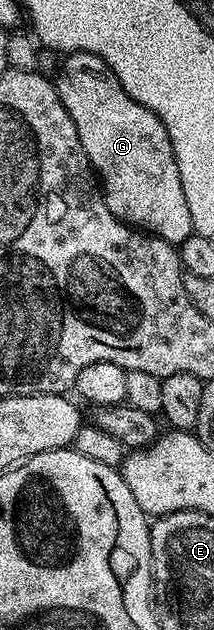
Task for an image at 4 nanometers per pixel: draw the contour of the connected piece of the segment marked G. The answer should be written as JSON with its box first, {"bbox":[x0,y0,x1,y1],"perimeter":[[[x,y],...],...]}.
{"bbox":[56,53,194,247],"perimeter":[[[91,53],[69,54],[57,71],[56,84],[60,103],[64,103],[64,111],[68,111],[72,123],[76,123],[80,147],[84,147],[104,190],[108,211],[133,228],[162,237],[169,245],[181,247],[184,239],[188,239],[194,232],[194,224],[192,211],[188,211],[188,199],[184,199],[184,187],[180,183],[174,148],[162,120],[148,111],[148,107],[136,103],[136,99],[132,99],[132,95],[120,87],[120,79],[116,79],[108,63]]]}

